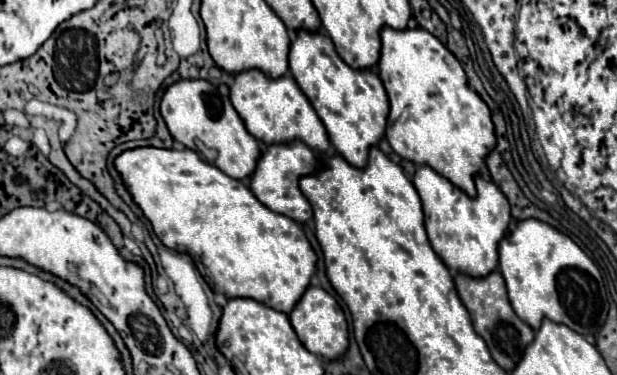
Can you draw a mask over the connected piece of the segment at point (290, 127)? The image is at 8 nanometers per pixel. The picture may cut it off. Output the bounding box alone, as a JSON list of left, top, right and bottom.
[229,70,329,154]

